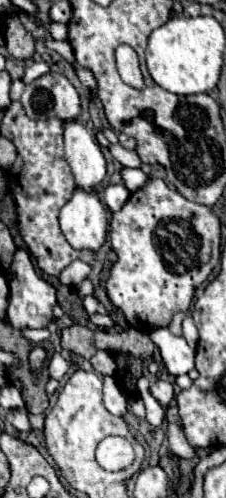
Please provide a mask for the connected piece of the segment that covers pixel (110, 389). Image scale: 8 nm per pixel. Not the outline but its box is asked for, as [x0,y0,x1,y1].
[104,377,126,415]

